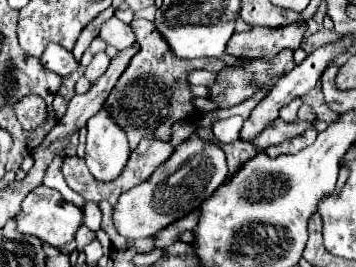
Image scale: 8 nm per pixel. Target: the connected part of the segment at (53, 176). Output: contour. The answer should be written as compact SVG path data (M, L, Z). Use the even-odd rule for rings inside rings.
M62 152L62 154L58 154L58 156L54 158L52 166L48 166L48 170L46 170L44 184L46 184L48 188L58 190L58 192L62 194L62 198L64 198L64 200L68 200L68 202L72 202L72 204L76 204L76 206L82 206L82 204L84 204L84 200L68 188L68 184L66 184L66 180L64 180L64 176L62 176L62 172L60 172L64 158L66 158L66 154L64 154L64 152Z

